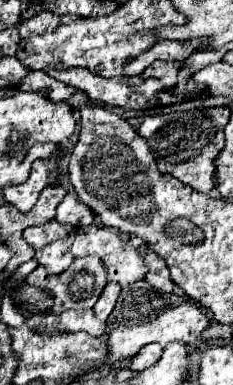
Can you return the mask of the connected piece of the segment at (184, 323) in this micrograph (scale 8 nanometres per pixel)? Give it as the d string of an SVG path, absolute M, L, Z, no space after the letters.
M190 298L176 306L176 308L168 308L164 314L159 314L158 316L147 320L143 324L138 324L134 326L118 326L112 330L110 334L110 342L108 342L108 350L110 350L110 356L108 360L118 360L120 356L132 356L136 354L142 346L146 344L152 344L152 342L158 342L162 346L170 344L170 342L196 342L200 338L200 334L206 330L206 326L210 324L208 316L200 310L198 304L194 304Z

